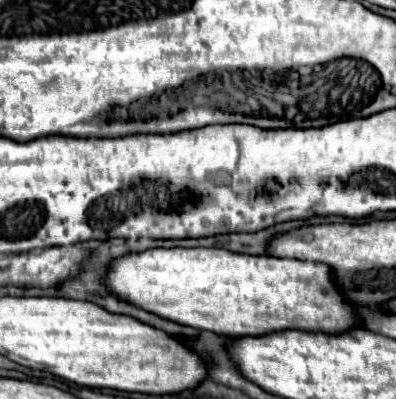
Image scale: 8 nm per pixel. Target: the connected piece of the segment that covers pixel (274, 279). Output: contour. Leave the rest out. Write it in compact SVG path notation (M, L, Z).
M152 248L144 252L130 252L114 258L104 274L108 294L122 302L130 302L160 318L172 320L196 330L208 330L220 336L262 336L274 330L308 330L308 332L342 332L358 326L354 320L354 306L342 300L340 292L330 280L326 264L302 262L292 258L250 256L236 254L222 248Z

